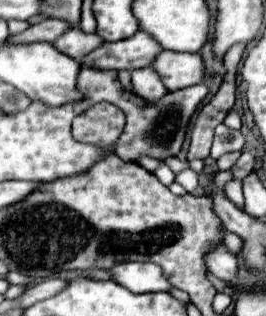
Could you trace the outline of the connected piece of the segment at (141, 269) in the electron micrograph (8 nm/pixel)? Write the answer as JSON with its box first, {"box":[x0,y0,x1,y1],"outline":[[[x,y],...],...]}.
{"box":[111,262,171,294],"outline":[[[121,262],[111,268],[113,280],[123,284],[135,294],[143,292],[169,292],[171,284],[161,268],[151,262]]]}

